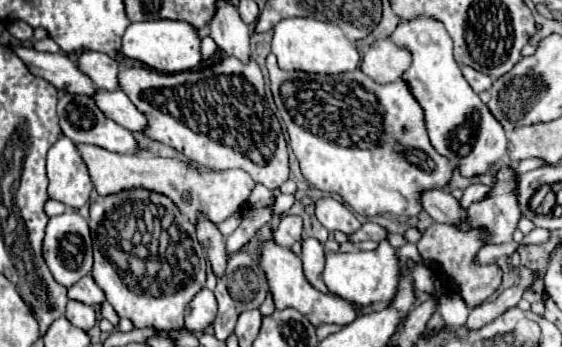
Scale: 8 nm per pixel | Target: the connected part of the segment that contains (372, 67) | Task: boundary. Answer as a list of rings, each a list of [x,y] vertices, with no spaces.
[[[380,39],[370,45],[368,53],[362,59],[362,73],[368,75],[372,81],[384,85],[400,79],[400,73],[408,69],[412,57],[408,57],[406,49],[392,45],[390,39]]]

